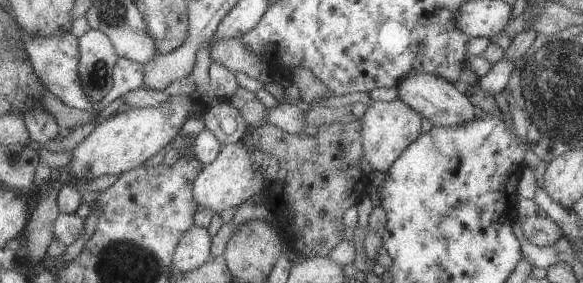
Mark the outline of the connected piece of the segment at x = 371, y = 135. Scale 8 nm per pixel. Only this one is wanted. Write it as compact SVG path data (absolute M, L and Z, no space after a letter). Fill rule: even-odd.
M399 99L389 102L374 100L368 103L360 121L363 160L372 170L386 173L390 164L420 136L420 120L420 114Z

